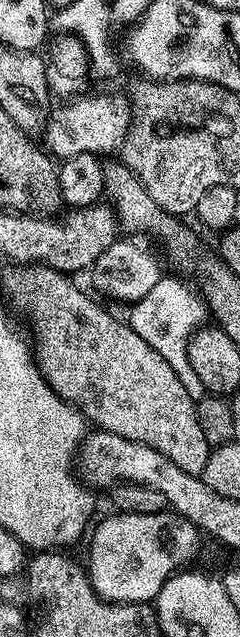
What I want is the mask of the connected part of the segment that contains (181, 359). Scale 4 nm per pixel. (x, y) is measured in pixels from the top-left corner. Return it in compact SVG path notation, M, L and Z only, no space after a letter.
M194 290L192 291L187 291L184 295L179 291L173 292L168 297L167 303L161 304L156 311L154 298L143 299L132 310L135 312L129 316L129 322L137 334L145 337L145 341L149 341L149 345L153 345L153 349L157 349L157 353L161 353L161 357L165 357L165 361L169 361L169 365L173 365L177 377L181 377L181 385L185 385L185 389L190 393L192 399L198 401L202 399L205 392L201 381L197 381L197 373L193 373L193 369L189 365L187 345L191 336L208 322L209 312L207 304Z

